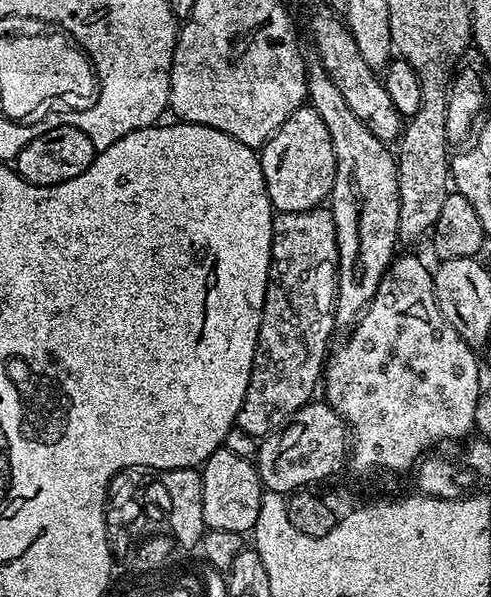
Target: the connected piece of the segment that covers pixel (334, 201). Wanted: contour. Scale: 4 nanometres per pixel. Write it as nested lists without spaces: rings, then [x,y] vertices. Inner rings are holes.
[[[314,61],[309,64],[306,76],[306,97],[308,106],[320,113],[320,121],[328,128],[332,137],[332,153],[336,153],[336,177],[330,190],[328,209],[336,225],[336,245],[338,246],[338,285],[334,292],[334,325],[339,332],[349,332],[362,318],[366,307],[372,301],[380,281],[396,258],[394,246],[399,246],[398,222],[400,221],[400,201],[398,200],[398,164],[396,155],[387,144],[381,143],[348,109],[340,89],[332,85],[332,77],[323,71],[322,64]]]

